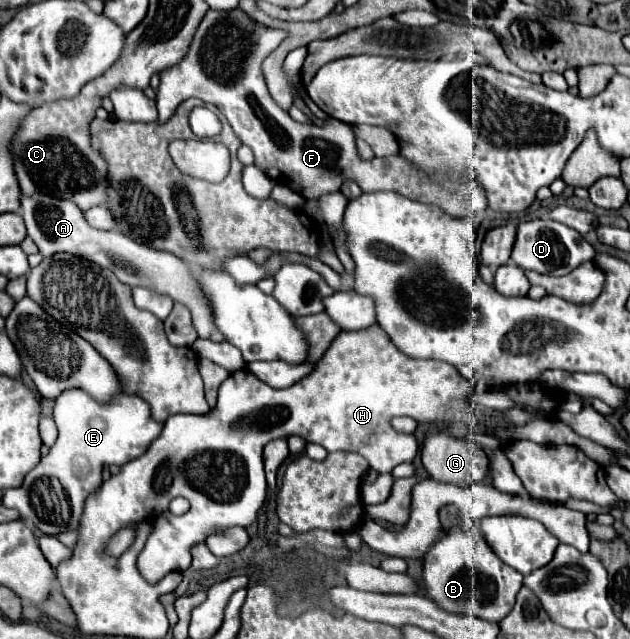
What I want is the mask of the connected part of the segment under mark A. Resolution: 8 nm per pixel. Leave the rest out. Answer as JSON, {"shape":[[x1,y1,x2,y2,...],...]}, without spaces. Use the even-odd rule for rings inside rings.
{"shape":[[20,194,20,210,22,210,20,216,24,218,28,236,40,248,40,254,44,258,56,252,68,252,68,254,92,260,100,264,102,268,110,268,118,276,120,282,132,288,134,286,148,288,154,294,162,292,164,296,170,296,172,302,186,306,192,314,192,324,198,336,208,336,210,340,224,340,222,332,214,324,214,312,212,312,208,296,202,290,202,284,196,280,188,264,182,262,178,256,136,244,134,240,130,240,128,236,122,236,116,230,90,228,82,216,82,210,70,200,60,200,60,198,46,196,46,194,34,194,34,196]]}

